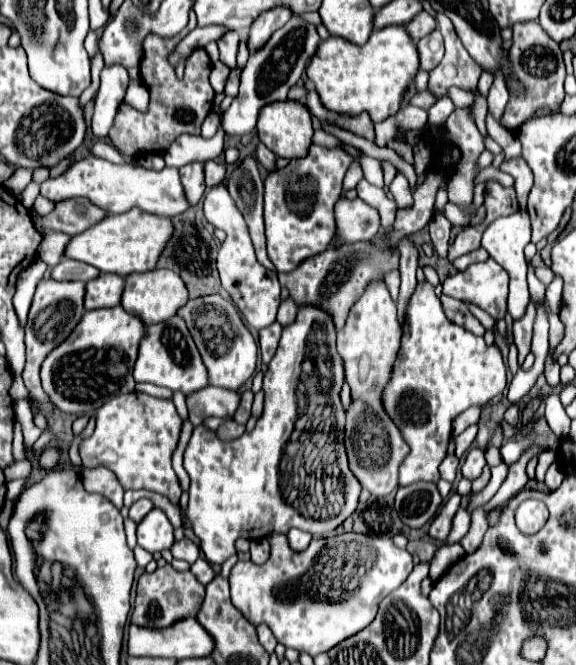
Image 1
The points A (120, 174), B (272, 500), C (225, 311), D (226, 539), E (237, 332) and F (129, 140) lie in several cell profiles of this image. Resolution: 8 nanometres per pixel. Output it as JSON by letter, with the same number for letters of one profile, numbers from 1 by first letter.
{"A":1,"B":2,"C":3,"D":2,"E":3,"F":4}

